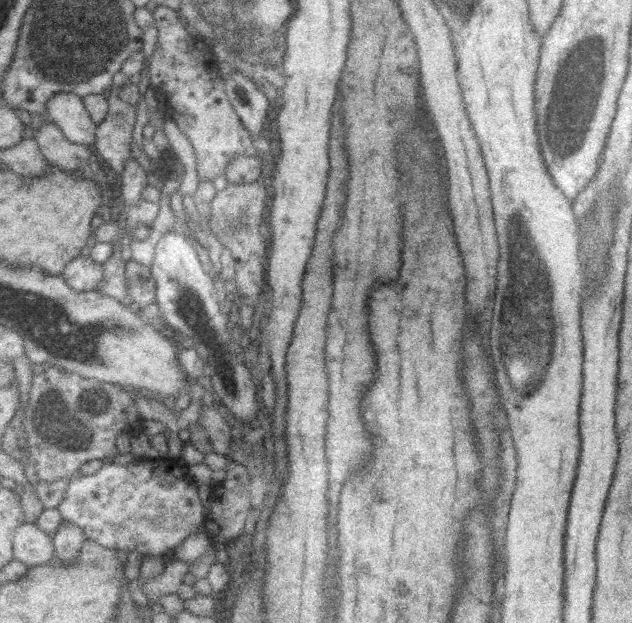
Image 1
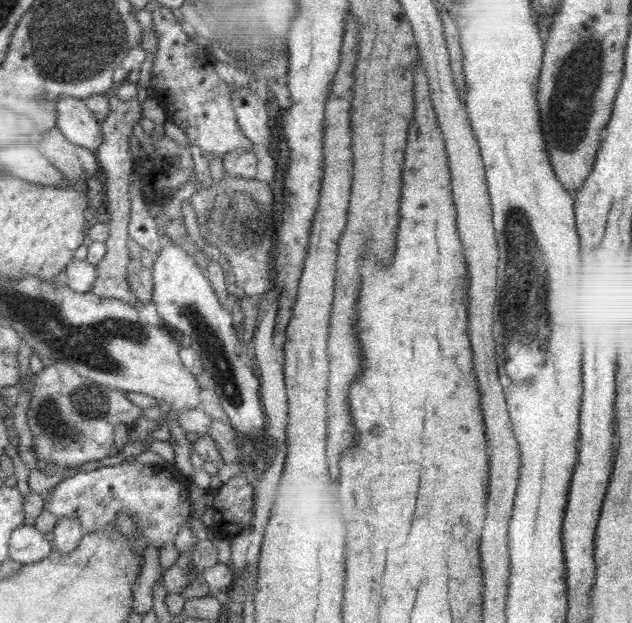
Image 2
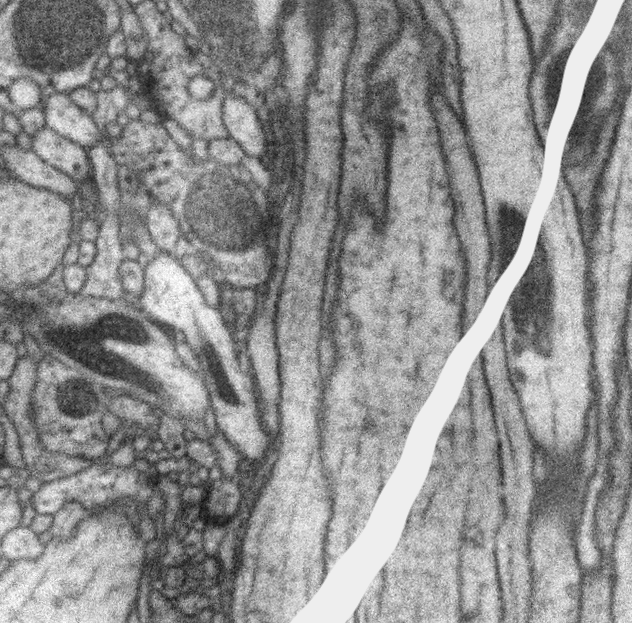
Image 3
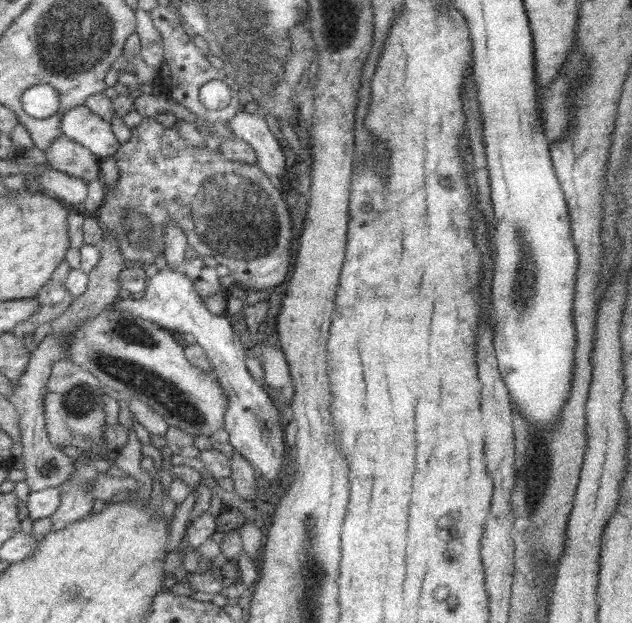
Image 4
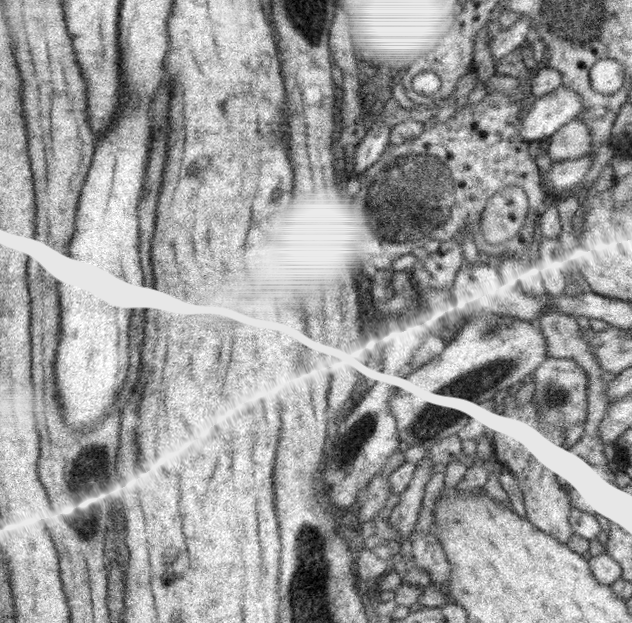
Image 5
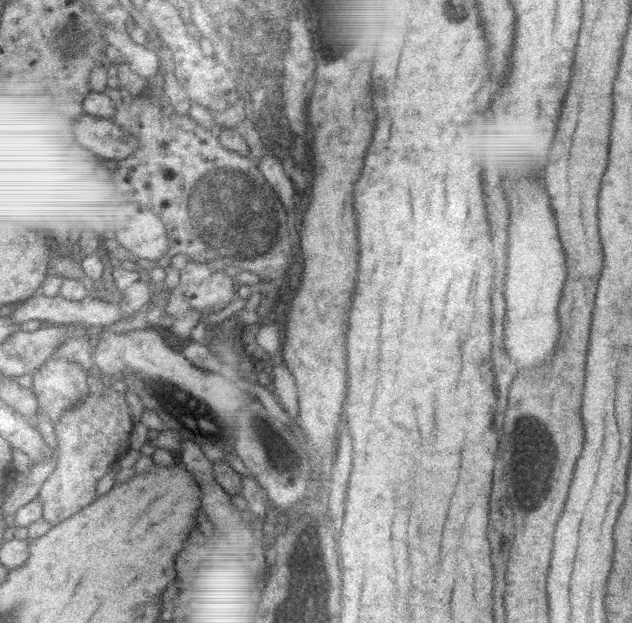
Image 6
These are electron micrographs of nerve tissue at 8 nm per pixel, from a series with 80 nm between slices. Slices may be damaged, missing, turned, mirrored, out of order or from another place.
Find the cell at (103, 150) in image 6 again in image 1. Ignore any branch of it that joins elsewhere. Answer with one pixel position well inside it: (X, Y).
(66, 110)

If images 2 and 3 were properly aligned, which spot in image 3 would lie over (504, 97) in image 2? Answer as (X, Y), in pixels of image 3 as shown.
(494, 92)

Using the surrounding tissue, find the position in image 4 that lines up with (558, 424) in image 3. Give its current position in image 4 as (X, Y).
(545, 418)

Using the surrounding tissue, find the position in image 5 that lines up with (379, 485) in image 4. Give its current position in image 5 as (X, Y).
(240, 501)

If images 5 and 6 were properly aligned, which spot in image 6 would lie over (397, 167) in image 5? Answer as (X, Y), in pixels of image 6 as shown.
(246, 184)

